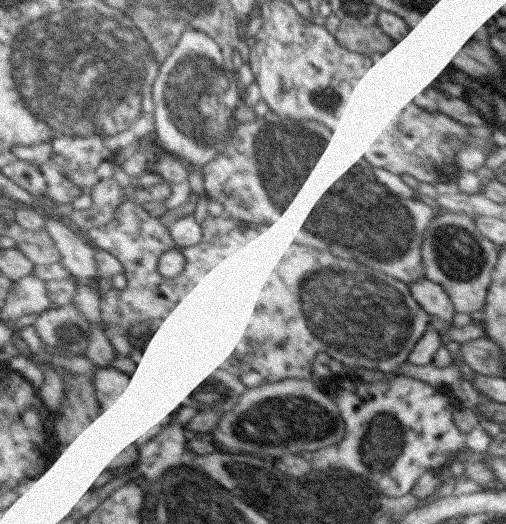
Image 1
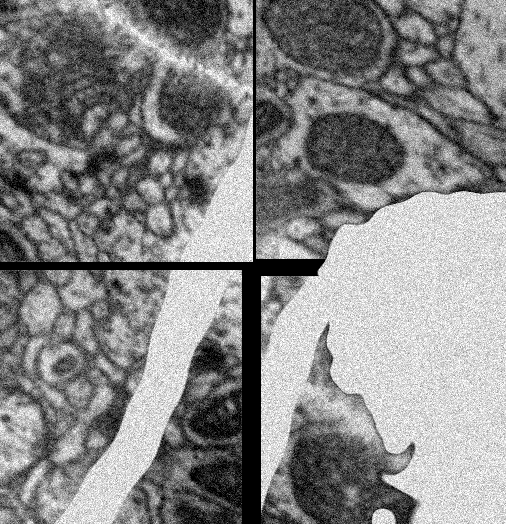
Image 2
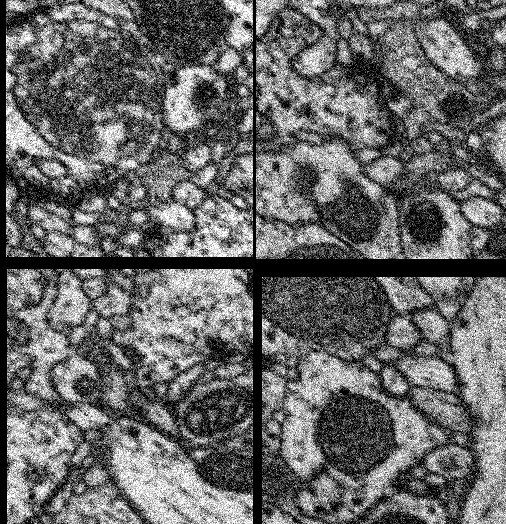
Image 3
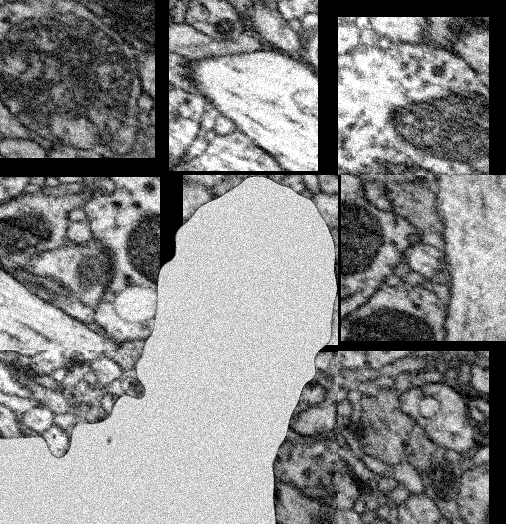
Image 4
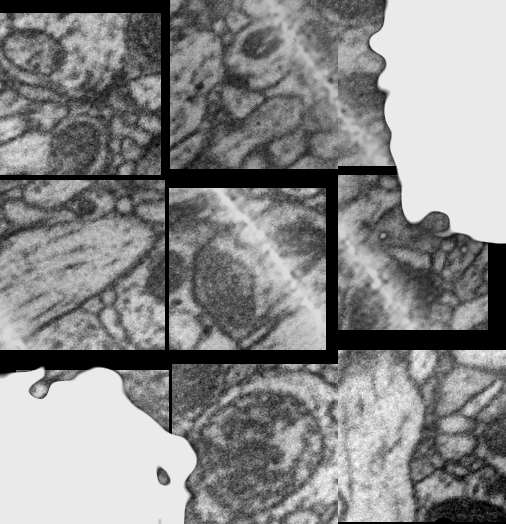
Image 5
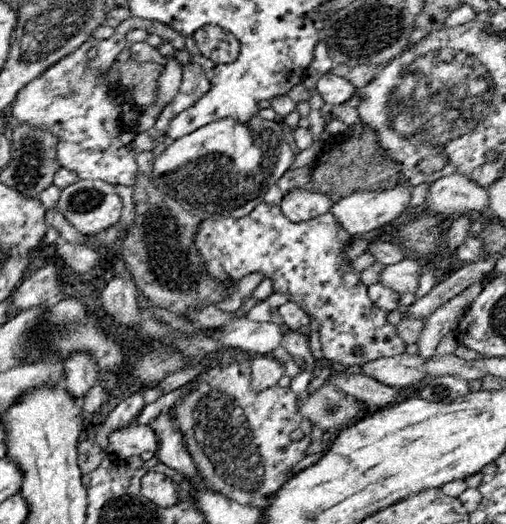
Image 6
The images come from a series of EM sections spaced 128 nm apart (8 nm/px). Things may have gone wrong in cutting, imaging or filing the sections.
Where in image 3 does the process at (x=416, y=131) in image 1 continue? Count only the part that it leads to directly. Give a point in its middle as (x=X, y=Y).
(x=337, y=106)

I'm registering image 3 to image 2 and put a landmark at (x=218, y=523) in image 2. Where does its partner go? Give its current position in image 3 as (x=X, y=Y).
(x=224, y=515)

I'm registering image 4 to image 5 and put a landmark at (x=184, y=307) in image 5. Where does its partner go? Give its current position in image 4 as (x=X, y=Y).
(x=137, y=287)

